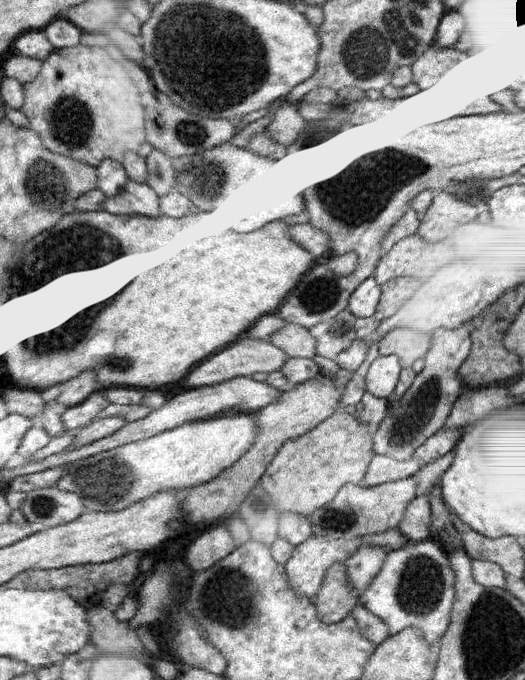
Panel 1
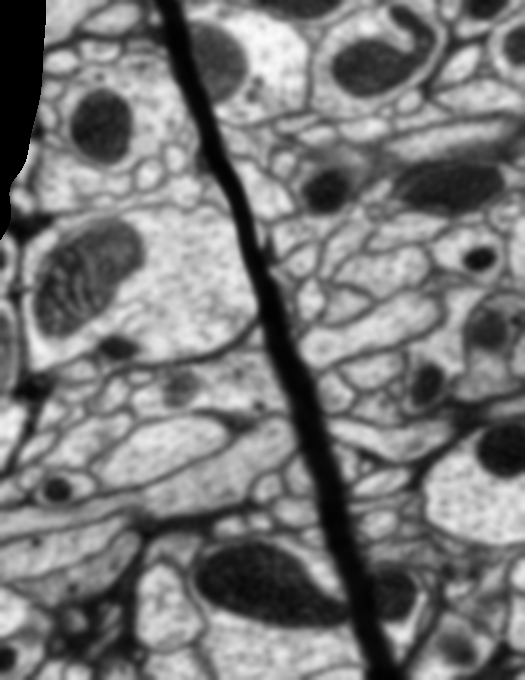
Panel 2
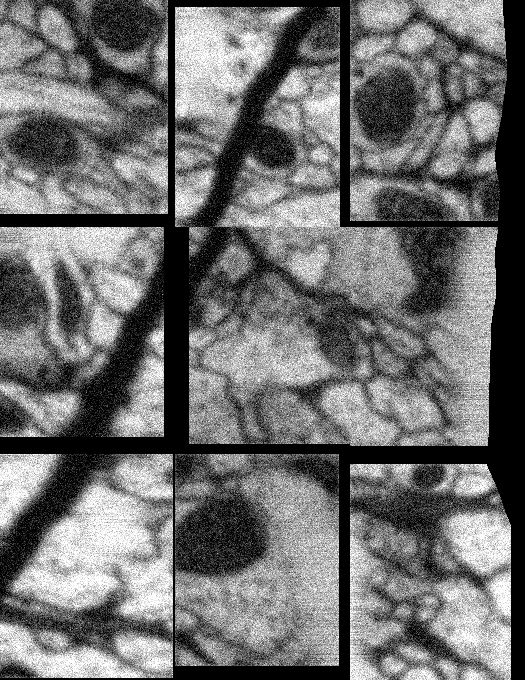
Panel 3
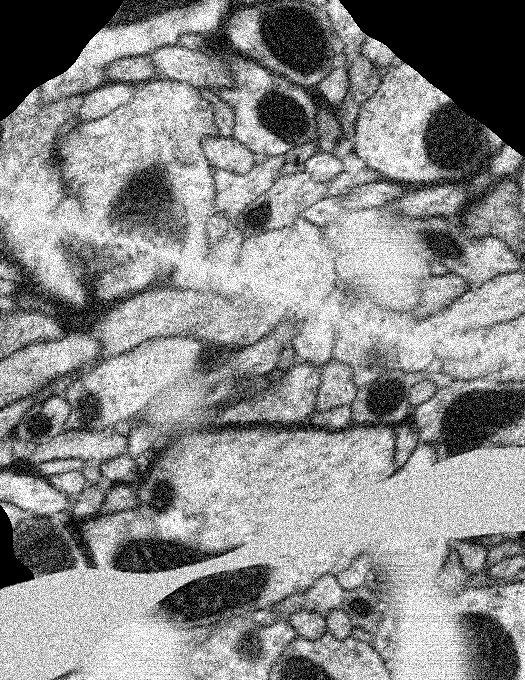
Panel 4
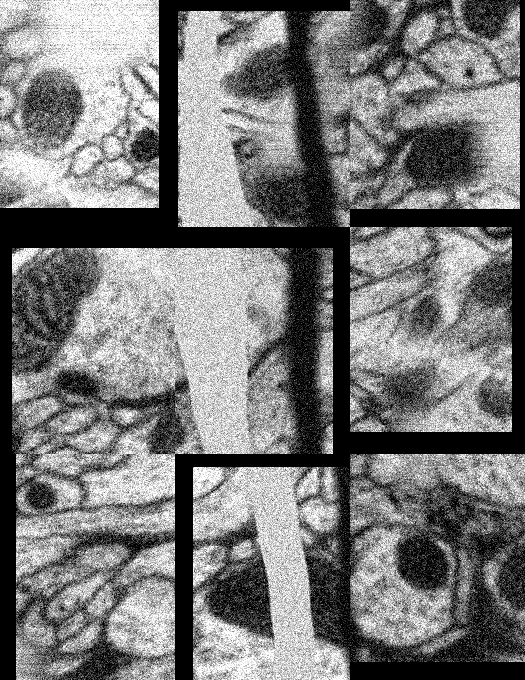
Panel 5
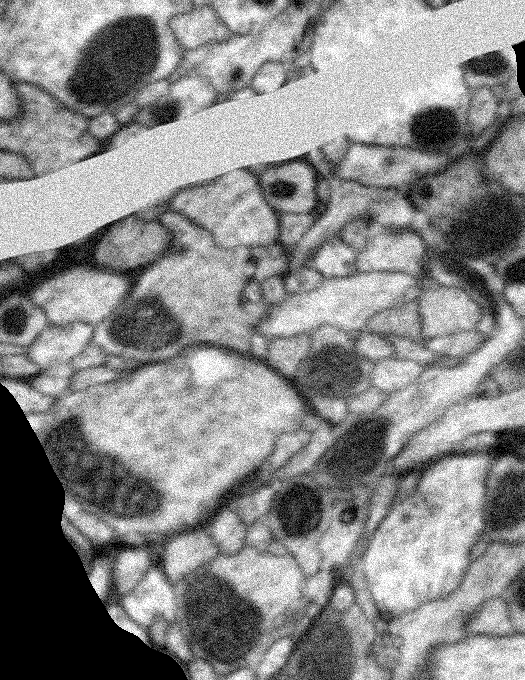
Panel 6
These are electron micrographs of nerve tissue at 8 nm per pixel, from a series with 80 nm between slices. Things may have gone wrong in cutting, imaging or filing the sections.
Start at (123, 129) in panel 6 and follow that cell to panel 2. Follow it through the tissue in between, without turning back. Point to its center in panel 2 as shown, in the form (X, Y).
(296, 512)

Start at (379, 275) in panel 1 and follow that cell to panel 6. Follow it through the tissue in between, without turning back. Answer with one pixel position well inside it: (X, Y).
(448, 309)

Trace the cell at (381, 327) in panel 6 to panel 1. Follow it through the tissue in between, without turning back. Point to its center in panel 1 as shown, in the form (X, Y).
(394, 296)

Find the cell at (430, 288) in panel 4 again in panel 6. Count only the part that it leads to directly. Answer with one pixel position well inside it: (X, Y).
(404, 250)

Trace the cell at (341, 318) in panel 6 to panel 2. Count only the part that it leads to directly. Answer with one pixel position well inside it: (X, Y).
(407, 316)

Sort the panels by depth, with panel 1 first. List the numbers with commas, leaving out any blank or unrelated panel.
1, 4, 2, 5, 3, 6

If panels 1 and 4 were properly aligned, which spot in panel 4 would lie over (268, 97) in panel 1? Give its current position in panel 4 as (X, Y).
(482, 599)

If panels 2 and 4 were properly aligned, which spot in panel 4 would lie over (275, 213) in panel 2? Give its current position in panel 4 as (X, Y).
(423, 442)

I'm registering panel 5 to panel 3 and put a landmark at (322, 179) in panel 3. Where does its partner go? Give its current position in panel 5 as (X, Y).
(106, 175)

